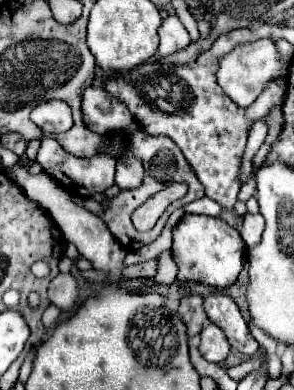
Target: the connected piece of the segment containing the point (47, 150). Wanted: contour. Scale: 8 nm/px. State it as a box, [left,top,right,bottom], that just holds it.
[36,128,116,196]

